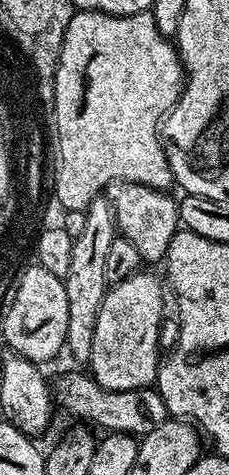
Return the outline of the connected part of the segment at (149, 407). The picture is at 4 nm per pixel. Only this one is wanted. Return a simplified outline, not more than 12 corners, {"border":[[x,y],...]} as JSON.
{"border":[[69,371],[55,395],[105,433],[140,437],[167,418],[153,385],[112,391]]}

